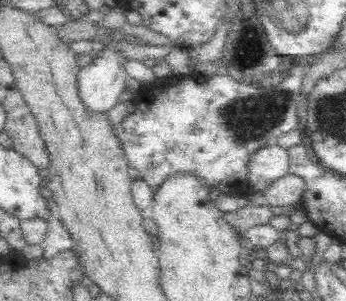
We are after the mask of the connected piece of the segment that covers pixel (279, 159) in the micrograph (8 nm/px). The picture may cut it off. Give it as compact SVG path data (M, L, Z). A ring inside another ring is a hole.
M278 145L267 146L253 153L249 162L251 187L264 193L290 174L289 152Z

